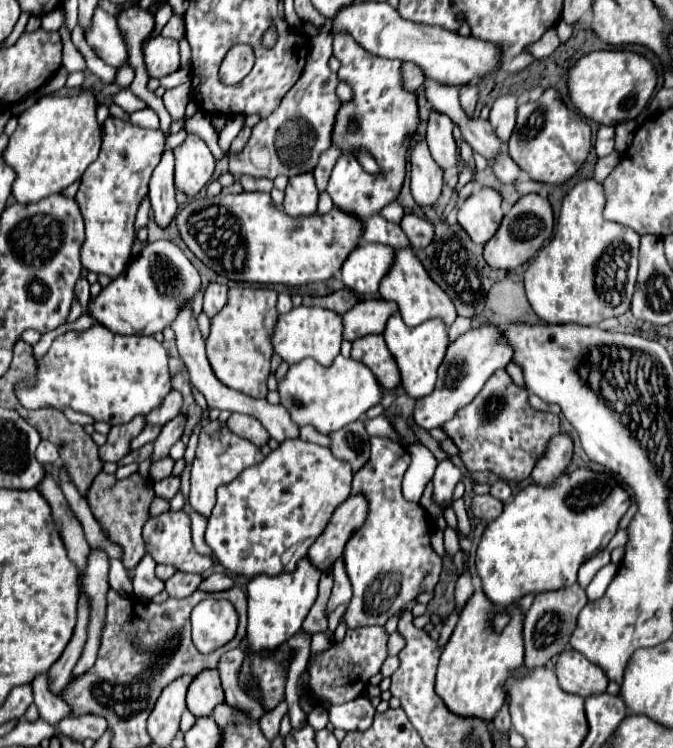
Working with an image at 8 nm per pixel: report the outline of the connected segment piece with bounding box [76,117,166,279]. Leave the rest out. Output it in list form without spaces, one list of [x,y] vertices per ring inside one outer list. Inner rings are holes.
[[[108,117],[104,123],[102,149],[76,193],[76,201],[86,223],[86,241],[82,245],[82,267],[96,275],[106,273],[116,279],[130,261],[134,243],[134,219],[142,199],[148,193],[148,181],[164,153],[164,133],[160,129],[142,129],[132,123]]]

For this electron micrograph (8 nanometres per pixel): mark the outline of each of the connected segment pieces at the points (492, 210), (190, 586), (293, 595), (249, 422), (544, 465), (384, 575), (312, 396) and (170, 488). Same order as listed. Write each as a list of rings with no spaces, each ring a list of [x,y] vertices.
[[[490,187],[478,189],[458,205],[460,227],[468,233],[474,243],[480,245],[494,237],[502,215],[502,195]]]
[[[178,571],[174,577],[170,577],[166,581],[166,591],[170,593],[170,597],[184,599],[184,597],[190,597],[198,589],[200,583],[202,583],[202,575],[192,575],[192,573]]]
[[[300,559],[292,573],[282,571],[278,575],[256,575],[247,585],[247,631],[246,649],[250,653],[260,653],[268,649],[278,649],[294,633],[300,631],[310,607],[318,595],[320,571],[310,565],[308,559]]]
[[[232,413],[232,417],[228,419],[228,427],[232,429],[232,433],[252,441],[258,447],[264,447],[270,441],[268,431],[262,427],[260,421],[256,421],[250,415],[242,415],[242,413]]]
[[[558,433],[556,437],[550,439],[544,455],[538,459],[532,471],[532,479],[540,485],[550,485],[558,475],[566,471],[566,467],[570,465],[572,453],[574,453],[572,437],[568,433]]]
[[[370,437],[370,459],[354,473],[352,495],[364,495],[368,501],[368,517],[352,535],[344,549],[354,597],[344,613],[348,627],[352,625],[384,625],[398,609],[416,599],[424,591],[434,591],[442,559],[430,545],[430,521],[420,503],[406,501],[402,495],[402,477],[410,465],[410,453],[404,445],[388,437]]]
[[[338,355],[330,367],[324,367],[312,359],[302,359],[290,365],[284,379],[278,381],[278,395],[280,405],[286,407],[296,425],[314,425],[320,433],[328,435],[352,421],[362,419],[370,407],[380,403],[382,389],[364,363]]]
[[[166,477],[158,483],[154,483],[154,491],[158,497],[164,497],[164,499],[172,499],[180,489],[180,477]]]

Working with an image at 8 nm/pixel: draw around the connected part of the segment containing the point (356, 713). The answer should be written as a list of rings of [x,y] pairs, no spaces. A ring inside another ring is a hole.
[[[358,697],[348,703],[334,705],[328,711],[330,723],[336,729],[344,729],[344,731],[366,731],[372,725],[374,713],[376,713],[376,709],[372,707],[370,699],[366,699],[366,697]]]

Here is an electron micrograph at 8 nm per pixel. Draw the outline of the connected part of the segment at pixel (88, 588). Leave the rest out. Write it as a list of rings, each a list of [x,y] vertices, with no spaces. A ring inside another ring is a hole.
[[[90,549],[88,563],[84,569],[84,593],[90,601],[90,619],[88,619],[88,639],[82,649],[78,663],[72,669],[72,679],[84,675],[96,661],[100,649],[100,637],[106,625],[106,593],[110,591],[108,583],[110,557],[102,549]]]

